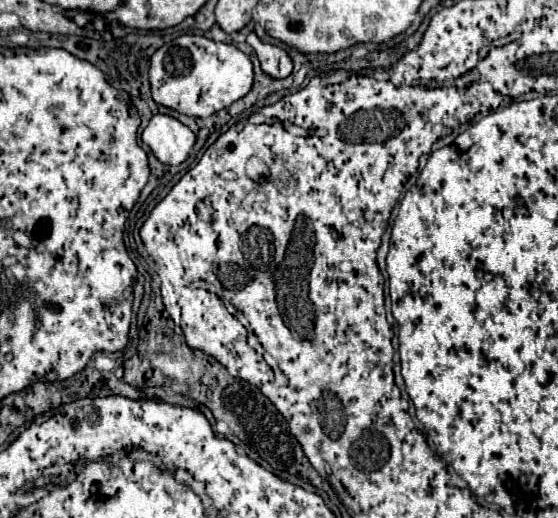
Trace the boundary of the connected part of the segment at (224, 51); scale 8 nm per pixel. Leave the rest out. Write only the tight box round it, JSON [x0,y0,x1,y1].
[150,34,254,116]

